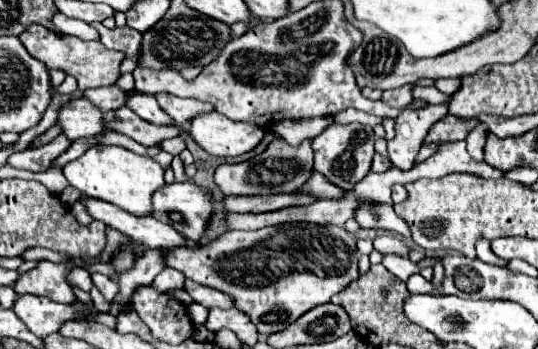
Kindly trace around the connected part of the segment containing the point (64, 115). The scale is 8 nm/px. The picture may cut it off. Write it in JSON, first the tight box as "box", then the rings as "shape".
{"box":[58,99,102,141],"shape":[[[74,99],[62,107],[58,123],[62,123],[64,135],[68,135],[72,141],[98,135],[102,131],[102,111],[88,99]]]}

